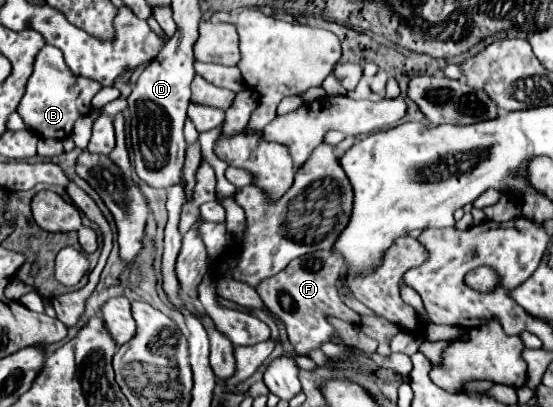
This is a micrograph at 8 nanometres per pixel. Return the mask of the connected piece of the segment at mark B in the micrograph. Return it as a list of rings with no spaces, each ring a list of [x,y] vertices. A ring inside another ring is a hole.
[[[46,45],[34,63],[34,73],[28,79],[26,93],[18,105],[20,117],[26,121],[26,125],[44,139],[66,139],[72,133],[72,127],[78,117],[84,117],[92,111],[92,97],[100,91],[100,83],[94,79],[84,79],[78,75],[72,75],[68,71],[68,65],[64,63],[62,51]]]

